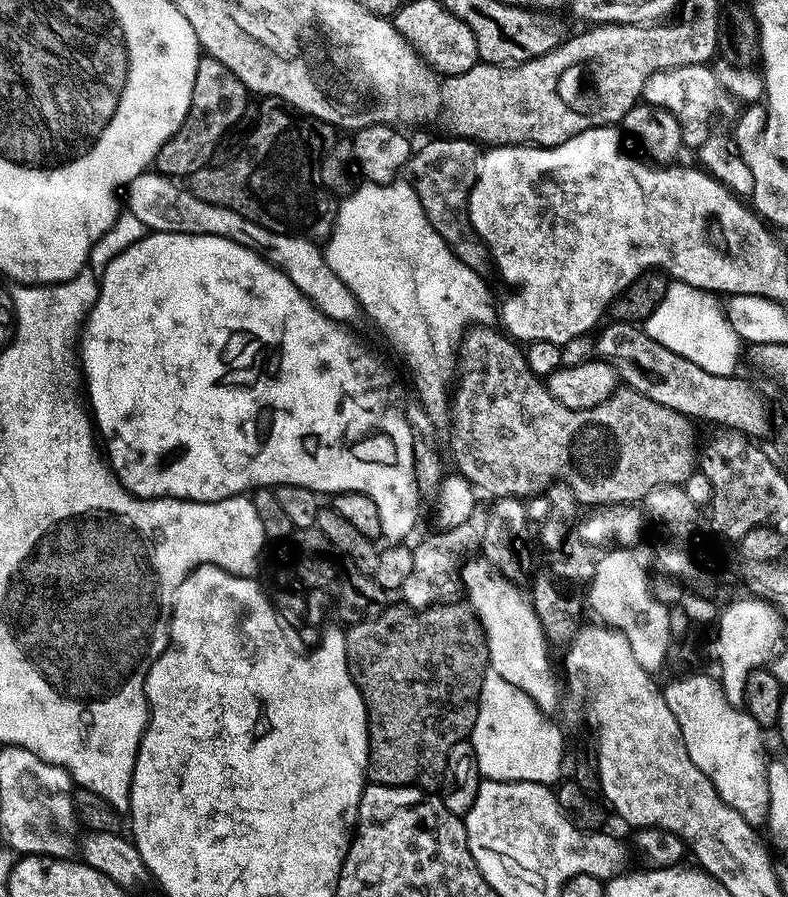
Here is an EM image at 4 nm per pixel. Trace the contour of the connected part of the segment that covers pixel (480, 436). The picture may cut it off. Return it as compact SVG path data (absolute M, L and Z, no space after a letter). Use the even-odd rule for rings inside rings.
M492 326L469 327L462 345L462 371L458 376L458 383L454 388L452 397L452 410L450 413L450 431L447 433L448 444L452 447L452 458L456 462L455 471L465 476L472 483L473 489L481 493L489 492L492 498L531 498L547 493L552 484L565 483L573 491L574 498L581 505L599 506L602 504L630 504L640 502L658 487L668 485L683 485L690 478L698 464L698 445L696 446L697 425L689 416L683 416L678 410L668 406L659 405L646 394L627 386L617 387L610 398L593 408L567 408L562 402L555 400L548 393L545 381L535 376L526 362L523 351L518 347L517 341L509 338L503 331Z

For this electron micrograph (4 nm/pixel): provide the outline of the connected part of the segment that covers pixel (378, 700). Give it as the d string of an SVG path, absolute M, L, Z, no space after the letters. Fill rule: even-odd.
M445 602L419 610L385 607L367 620L358 620L344 633L348 669L368 711L367 779L395 788L439 789L450 750L467 741L480 705L480 691L489 671L488 639L467 603Z

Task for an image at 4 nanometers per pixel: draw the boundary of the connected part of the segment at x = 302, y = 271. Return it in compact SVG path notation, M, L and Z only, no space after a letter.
M155 170L138 174L126 185L126 208L153 232L177 232L191 236L221 236L230 242L238 242L247 248L254 248L265 260L280 269L302 290L318 311L326 314L331 320L349 322L358 316L356 296L345 286L342 278L330 270L319 243L301 236L293 236L291 232L276 232L272 228L262 226L226 206L218 206L198 198L183 183L173 177L162 176Z

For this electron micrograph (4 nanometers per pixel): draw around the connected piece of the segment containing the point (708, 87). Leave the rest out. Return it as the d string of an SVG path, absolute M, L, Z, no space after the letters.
M706 64L666 68L661 72L650 74L644 87L642 100L645 104L662 106L666 110L670 110L682 130L685 147L692 148L692 150L698 150L706 138L712 135L714 130L710 126L710 120L713 115L720 114L730 120L735 117L738 108L729 92L718 82L715 69Z

